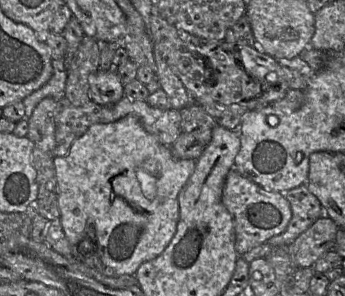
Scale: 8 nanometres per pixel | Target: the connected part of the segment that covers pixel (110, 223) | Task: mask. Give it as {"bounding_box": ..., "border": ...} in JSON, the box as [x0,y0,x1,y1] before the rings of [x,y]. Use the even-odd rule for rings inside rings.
{"bounding_box":[53,115,196,277],"border":[[[129,115],[112,123],[92,125],[85,134],[74,141],[66,155],[53,158],[57,182],[56,194],[60,209],[59,219],[68,241],[73,247],[73,256],[108,277],[135,275],[142,263],[159,256],[174,237],[179,220],[179,193],[194,172],[195,163],[196,160],[193,159],[175,158],[170,146],[162,144],[156,137],[149,134],[135,116]],[[87,238],[90,240],[90,243],[94,245],[94,250],[89,253],[81,253],[79,244]]]}

